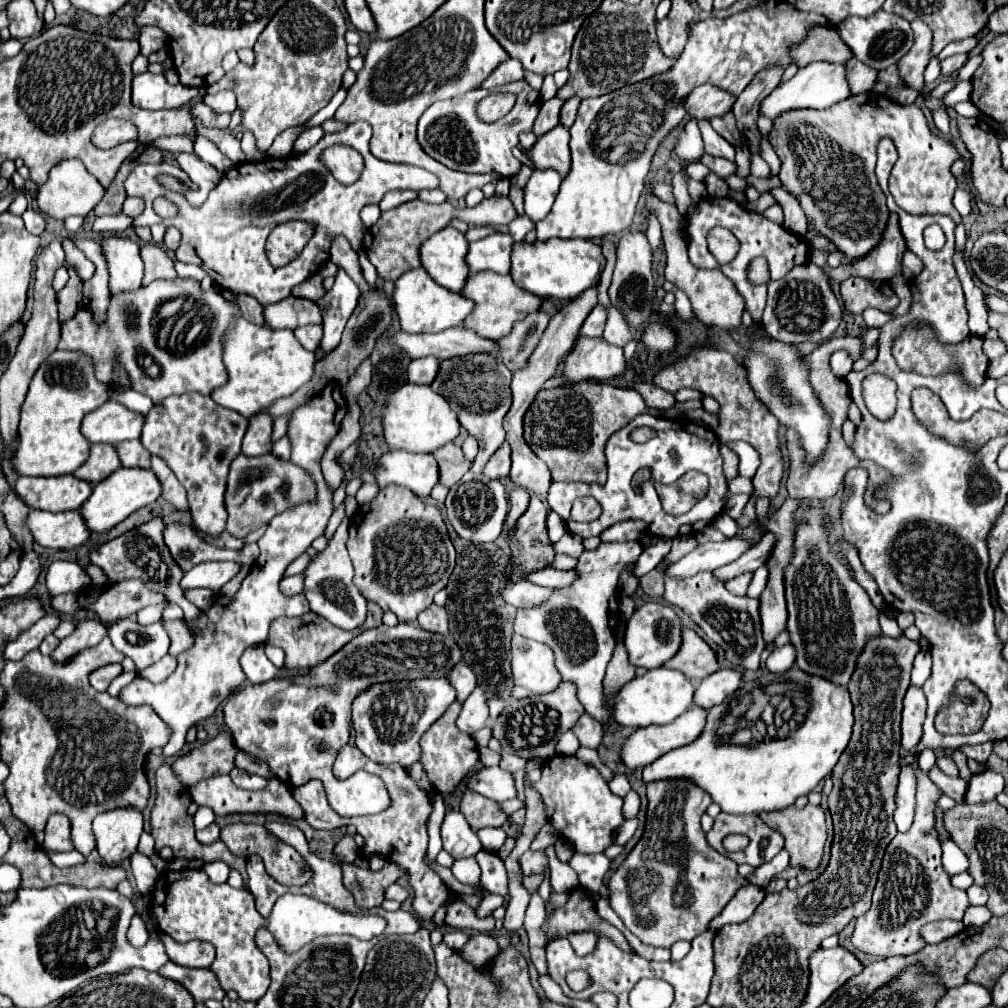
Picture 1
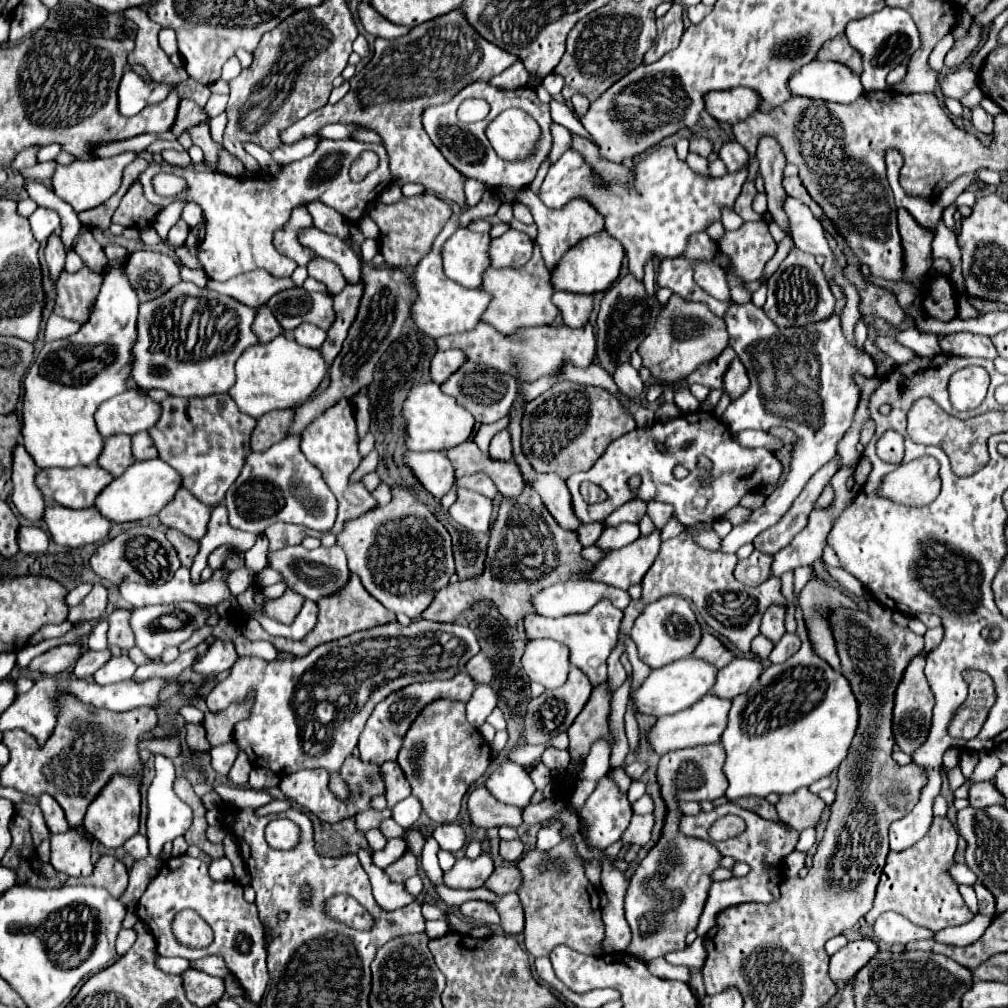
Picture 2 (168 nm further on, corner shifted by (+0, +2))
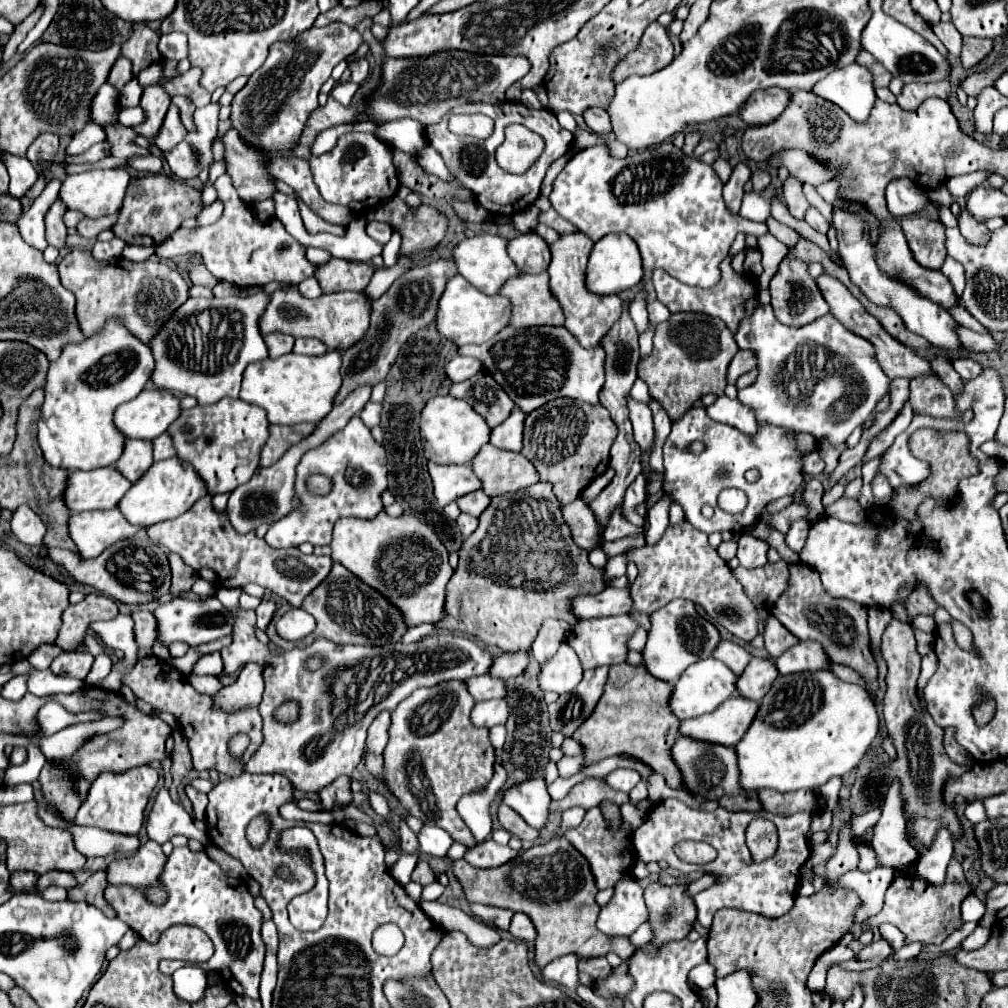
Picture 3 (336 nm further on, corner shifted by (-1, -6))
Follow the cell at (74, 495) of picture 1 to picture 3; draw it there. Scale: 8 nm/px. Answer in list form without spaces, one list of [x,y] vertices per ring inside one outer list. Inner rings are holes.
[[[114,467],[72,471],[66,479],[64,501],[70,511],[114,509],[128,489],[130,481],[126,481]]]

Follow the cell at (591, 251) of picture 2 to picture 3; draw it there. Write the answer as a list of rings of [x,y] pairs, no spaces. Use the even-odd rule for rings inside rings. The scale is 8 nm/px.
[[[614,233],[594,243],[586,267],[586,287],[590,289],[590,293],[598,293],[598,295],[620,293],[640,283],[640,279],[642,279],[642,259],[638,247],[634,245],[634,241],[630,241],[630,237],[622,233]]]

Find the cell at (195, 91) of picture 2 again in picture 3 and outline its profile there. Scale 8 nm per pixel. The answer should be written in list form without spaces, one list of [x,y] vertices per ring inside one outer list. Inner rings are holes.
[[[172,97],[172,103],[178,105],[180,115],[182,115],[182,121],[184,121],[184,127],[186,127],[188,131],[194,129],[194,121],[192,121],[192,113],[196,111],[194,103],[192,103],[190,99],[186,99],[186,97]]]

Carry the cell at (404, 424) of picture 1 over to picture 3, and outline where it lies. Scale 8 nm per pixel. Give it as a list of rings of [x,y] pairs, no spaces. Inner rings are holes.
[[[450,395],[446,397],[432,397],[420,417],[420,433],[424,439],[424,453],[428,461],[436,461],[442,465],[448,463],[470,463],[472,457],[480,451],[482,445],[490,439],[490,427],[478,413],[462,399],[454,399]]]

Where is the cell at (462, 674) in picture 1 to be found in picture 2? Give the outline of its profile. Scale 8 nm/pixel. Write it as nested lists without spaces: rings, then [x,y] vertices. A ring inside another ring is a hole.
[[[481,651],[477,657],[473,657],[473,661],[469,661],[467,673],[469,673],[477,683],[489,683],[491,677],[493,677],[493,665],[491,665],[489,657]]]

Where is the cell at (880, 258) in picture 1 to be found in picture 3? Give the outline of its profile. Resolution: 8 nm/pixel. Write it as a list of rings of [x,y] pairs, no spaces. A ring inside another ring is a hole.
[[[916,215],[902,217],[900,225],[914,259],[926,269],[940,269],[942,267],[940,259],[942,261],[946,259],[946,247],[944,247],[946,227],[940,221],[930,221],[926,217],[916,217]]]

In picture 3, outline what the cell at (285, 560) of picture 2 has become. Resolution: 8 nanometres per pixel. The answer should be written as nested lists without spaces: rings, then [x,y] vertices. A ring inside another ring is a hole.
[[[210,495],[198,499],[178,519],[160,521],[148,527],[148,537],[154,543],[178,553],[200,577],[208,579],[214,587],[242,587],[246,583],[258,583],[270,589],[274,595],[286,599],[292,607],[302,607],[302,601],[328,577],[332,569],[332,557],[304,555],[298,549],[274,549],[258,539],[256,533],[240,535],[230,525],[226,513],[216,513]]]

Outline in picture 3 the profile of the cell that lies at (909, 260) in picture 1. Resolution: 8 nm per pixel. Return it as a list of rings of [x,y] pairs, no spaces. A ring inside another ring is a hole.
[[[976,171],[952,177],[948,179],[946,186],[954,197],[966,197],[974,188],[985,183],[992,174],[990,171]]]

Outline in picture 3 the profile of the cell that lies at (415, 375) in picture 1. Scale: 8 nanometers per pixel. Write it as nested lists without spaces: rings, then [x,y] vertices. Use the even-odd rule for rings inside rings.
[[[454,357],[446,365],[446,377],[452,383],[460,383],[460,381],[466,381],[472,375],[476,375],[480,369],[482,369],[482,363],[474,357]]]

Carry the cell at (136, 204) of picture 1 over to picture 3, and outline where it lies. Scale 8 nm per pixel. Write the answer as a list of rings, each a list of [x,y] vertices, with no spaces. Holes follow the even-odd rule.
[[[148,175],[128,185],[124,205],[118,223],[112,227],[114,235],[130,245],[158,245],[164,237],[172,235],[184,219],[200,213],[200,193],[182,181],[174,181],[166,175]]]

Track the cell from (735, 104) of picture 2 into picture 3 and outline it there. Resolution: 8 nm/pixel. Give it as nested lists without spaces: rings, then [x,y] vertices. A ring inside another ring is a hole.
[[[778,87],[754,91],[748,97],[746,105],[738,111],[738,115],[748,125],[766,125],[766,123],[774,121],[786,109],[788,97],[790,95]]]

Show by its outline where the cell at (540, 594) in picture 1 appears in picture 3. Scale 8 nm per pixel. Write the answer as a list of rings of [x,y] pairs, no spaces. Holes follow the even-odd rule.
[[[604,589],[598,595],[574,597],[574,601],[570,603],[570,611],[578,621],[608,615],[624,615],[630,611],[630,607],[632,599],[628,589]]]

